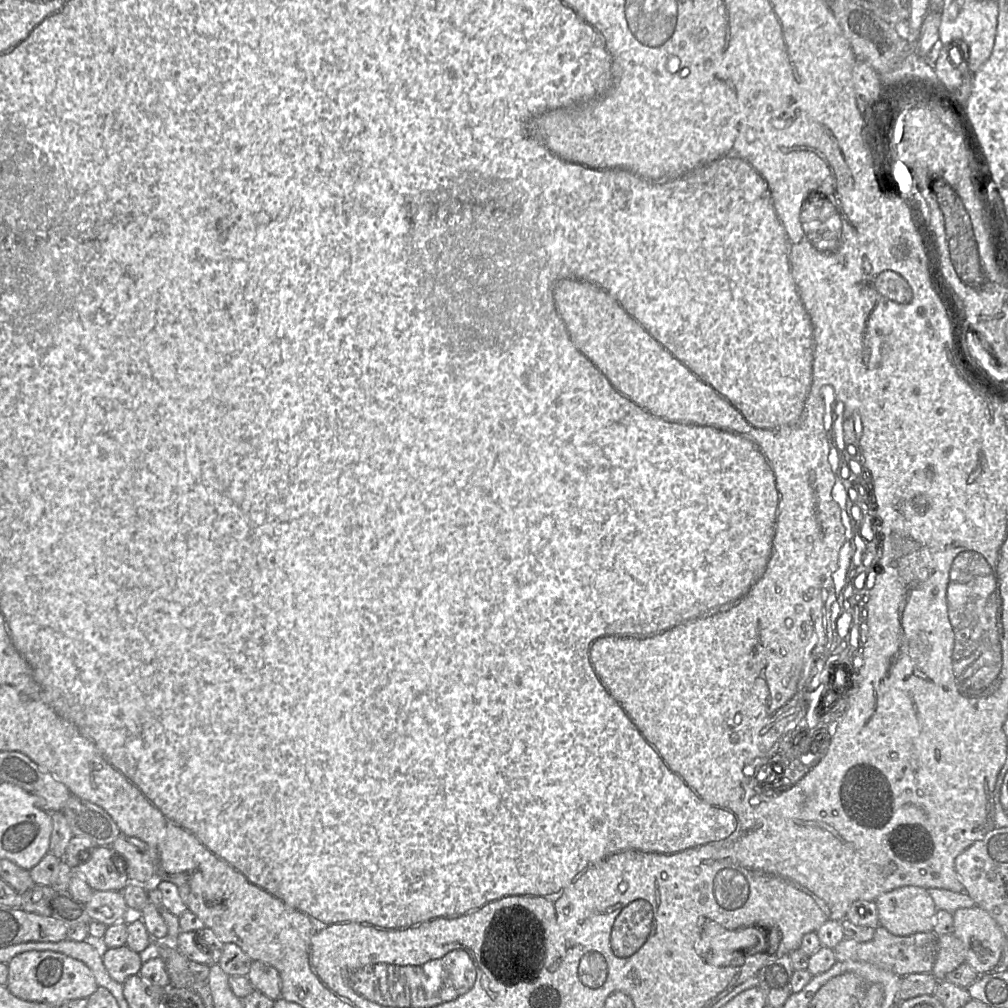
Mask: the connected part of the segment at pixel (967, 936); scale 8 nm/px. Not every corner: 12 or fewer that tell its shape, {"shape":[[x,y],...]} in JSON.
{"shape":[[978,906],[953,913],[965,963],[979,975],[1000,965],[1006,942]]}

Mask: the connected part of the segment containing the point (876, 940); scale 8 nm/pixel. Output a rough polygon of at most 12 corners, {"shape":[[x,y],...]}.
{"shape":[[933,931],[870,941],[844,938],[837,962],[866,962],[899,977],[932,972]]}

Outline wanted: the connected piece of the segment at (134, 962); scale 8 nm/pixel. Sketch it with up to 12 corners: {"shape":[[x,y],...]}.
{"shape":[[127,945],[102,948],[110,977],[123,984],[139,974],[141,954]]}

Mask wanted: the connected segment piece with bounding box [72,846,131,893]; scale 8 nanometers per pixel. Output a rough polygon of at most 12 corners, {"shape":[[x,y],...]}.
{"shape":[[96,854],[72,868],[95,890],[119,891],[131,882],[124,857]]}

